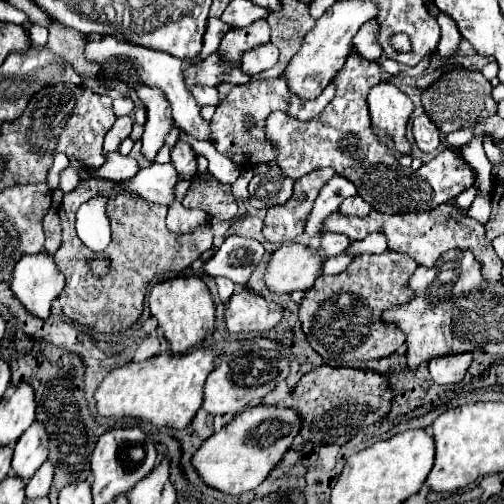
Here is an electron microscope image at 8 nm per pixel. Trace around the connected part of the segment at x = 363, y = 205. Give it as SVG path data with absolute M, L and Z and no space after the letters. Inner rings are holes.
M357 194L357 196L351 196L351 198L347 198L345 202L341 202L341 206L339 206L339 210L341 210L341 214L355 214L355 216L367 216L369 214L369 210L371 210L371 206Z

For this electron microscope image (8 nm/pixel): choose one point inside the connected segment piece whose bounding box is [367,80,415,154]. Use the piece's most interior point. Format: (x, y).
(390, 109)

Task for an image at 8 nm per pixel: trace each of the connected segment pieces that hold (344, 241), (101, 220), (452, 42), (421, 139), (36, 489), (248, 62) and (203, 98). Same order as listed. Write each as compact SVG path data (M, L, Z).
M325 232L321 248L325 252L327 258L331 256L339 256L341 252L345 252L351 246L351 238L345 234L333 234L333 232Z
M91 198L77 210L77 236L85 246L89 246L95 252L101 252L107 248L111 240L111 228L109 218L105 214L107 198Z
M439 14L437 16L437 22L441 26L441 40L439 40L439 46L437 46L437 54L443 58L443 60L449 60L457 54L459 50L459 42L461 42L461 34L457 30L457 24L447 16L447 14Z
M421 114L417 118L413 118L413 138L419 150L423 152L433 152L435 148L439 148L441 138L439 138L439 130L437 126L429 120L427 114Z
M49 460L41 464L41 468L33 474L33 478L27 484L27 498L35 500L35 498L43 498L49 494L49 488L53 482L53 470L55 466Z
M269 42L269 44L261 44L261 46L255 46L253 50L245 52L245 58L241 58L243 62L243 72L249 74L249 76L255 76L263 70L269 70L277 64L277 48Z
M199 86L199 98L197 98L197 102L201 104L201 106L205 106L205 104L217 104L219 102L219 96L217 96L217 88L201 88Z

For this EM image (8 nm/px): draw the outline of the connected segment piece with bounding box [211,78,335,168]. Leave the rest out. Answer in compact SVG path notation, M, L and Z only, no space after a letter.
M273 78L273 80L251 80L245 86L233 86L231 92L217 104L217 110L211 118L211 136L215 148L229 156L239 168L245 166L257 166L257 164L271 164L277 158L277 152L273 144L265 138L265 120L271 112L283 110L299 120L309 120L321 114L321 110L327 106L327 102L333 98L335 86L329 84L319 98L303 100L293 94L289 94L289 88L285 86L285 78Z

